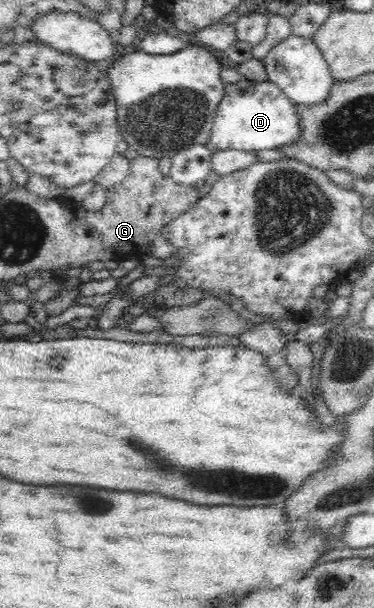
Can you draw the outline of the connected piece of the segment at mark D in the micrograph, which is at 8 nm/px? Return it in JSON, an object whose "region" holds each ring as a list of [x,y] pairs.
{"region":[[[240,79],[236,83],[224,84],[223,96],[221,96],[214,116],[210,138],[205,145],[211,153],[225,149],[257,152],[257,150],[271,150],[271,148],[291,144],[291,142],[299,139],[299,134],[299,117],[295,115],[293,103],[277,85],[267,80],[255,82],[249,79]]]}

